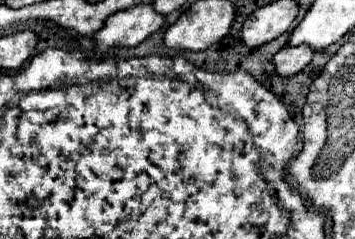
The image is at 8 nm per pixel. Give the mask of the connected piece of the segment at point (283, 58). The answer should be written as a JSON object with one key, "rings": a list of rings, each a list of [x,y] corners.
{"rings":[[[299,45],[299,47],[283,47],[273,63],[275,63],[275,69],[281,77],[289,77],[289,75],[295,75],[299,71],[303,71],[307,67],[307,63],[311,61],[313,57],[313,51],[309,45]]]}

